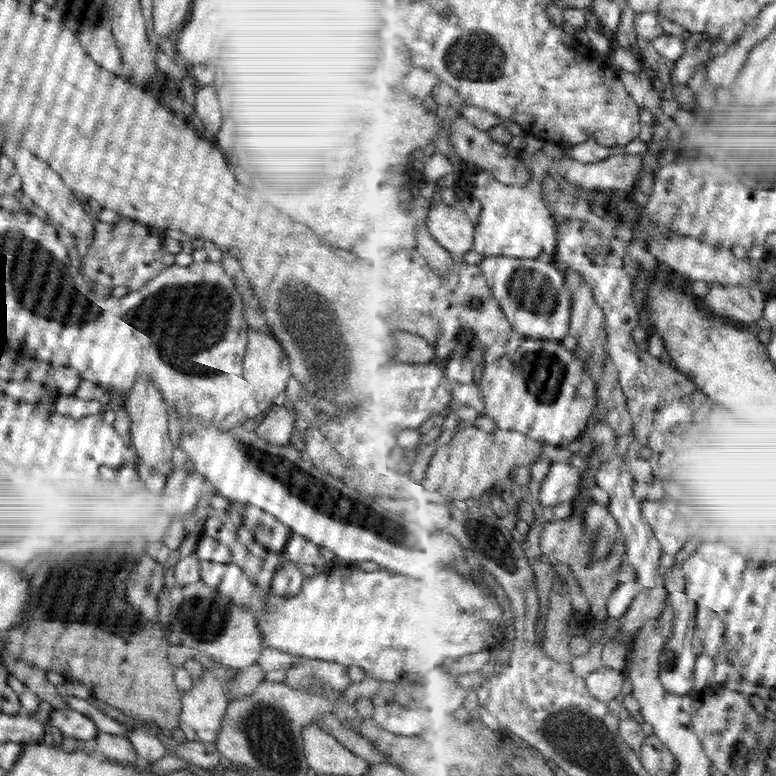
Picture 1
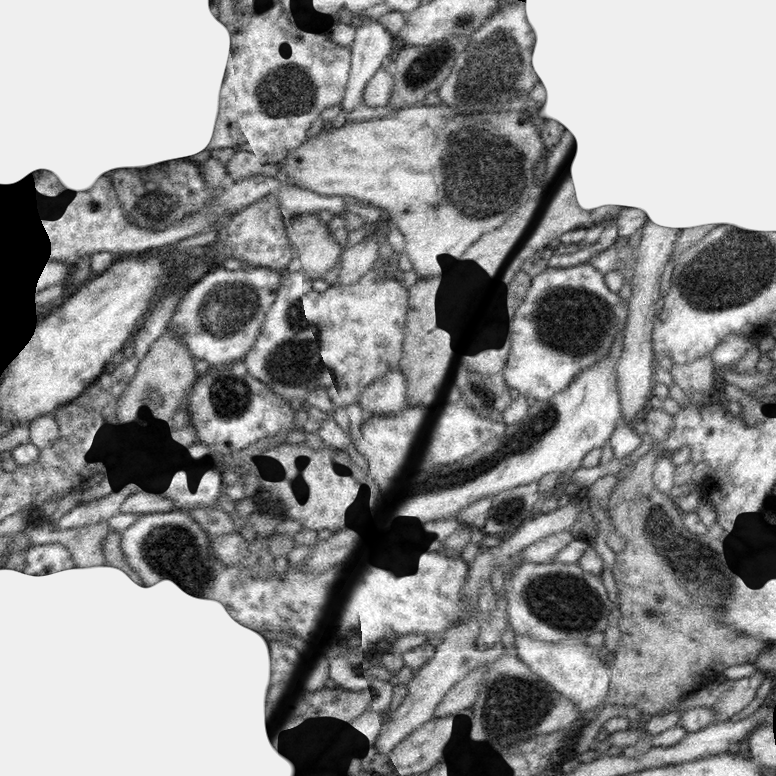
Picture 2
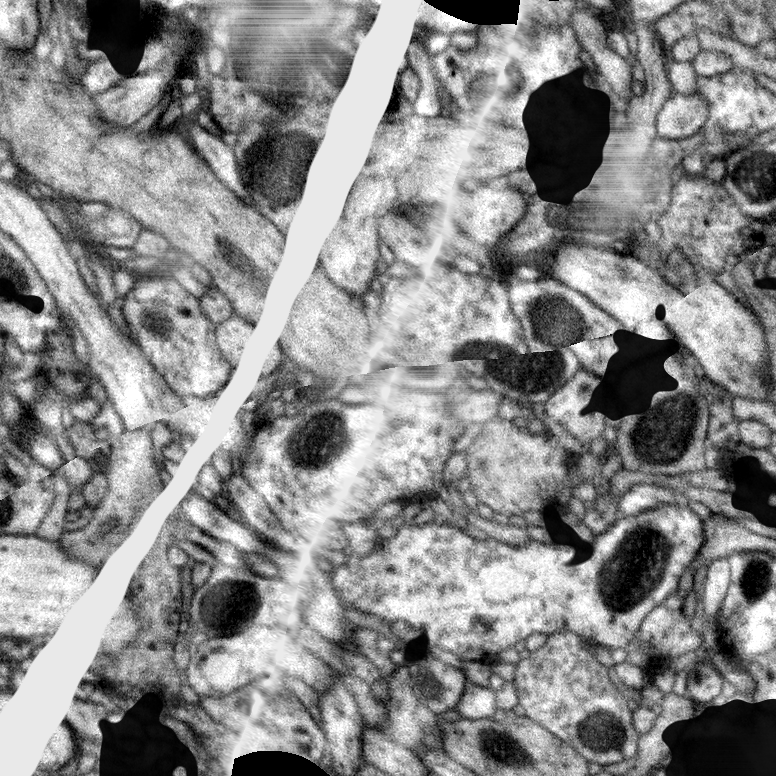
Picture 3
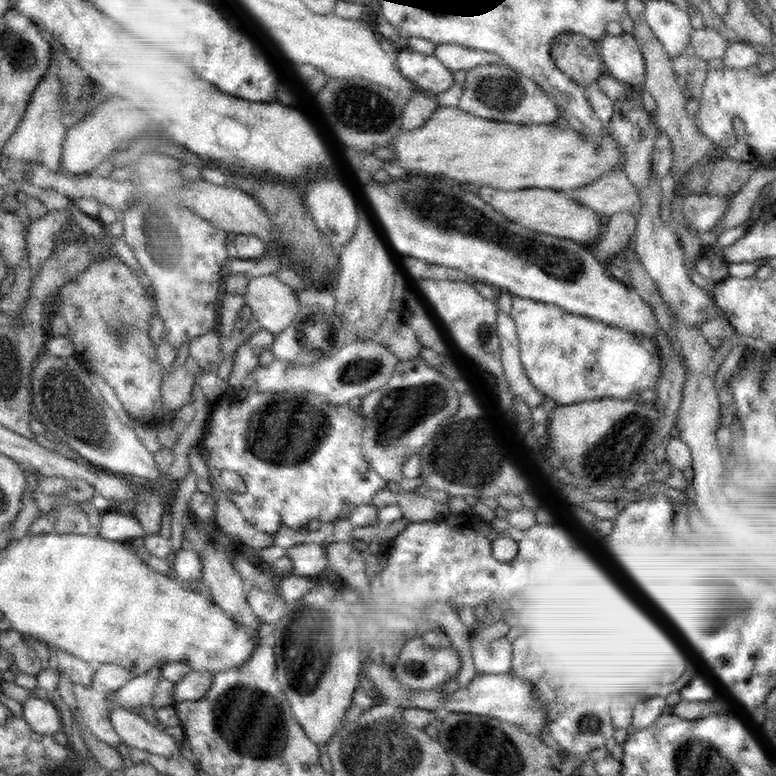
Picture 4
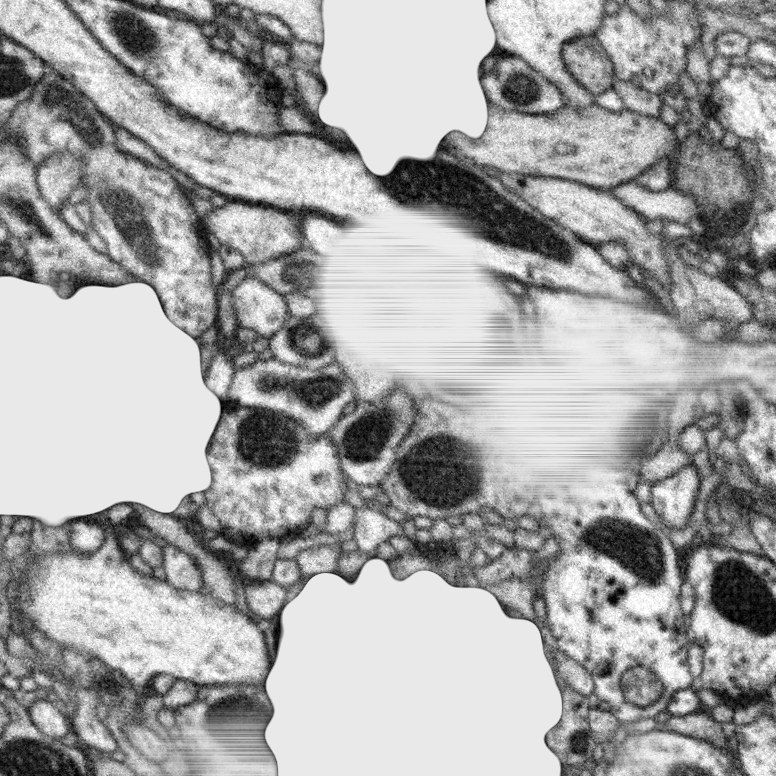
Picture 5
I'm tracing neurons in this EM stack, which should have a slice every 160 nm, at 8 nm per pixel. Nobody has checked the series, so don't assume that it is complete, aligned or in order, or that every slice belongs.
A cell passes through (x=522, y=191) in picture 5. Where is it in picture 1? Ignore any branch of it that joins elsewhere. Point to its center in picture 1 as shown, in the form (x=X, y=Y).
(x=447, y=225)

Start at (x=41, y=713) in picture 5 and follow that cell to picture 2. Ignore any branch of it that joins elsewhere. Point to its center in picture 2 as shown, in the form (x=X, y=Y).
(x=769, y=745)

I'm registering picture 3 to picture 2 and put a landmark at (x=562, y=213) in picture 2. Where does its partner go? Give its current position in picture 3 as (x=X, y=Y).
(x=164, y=219)

